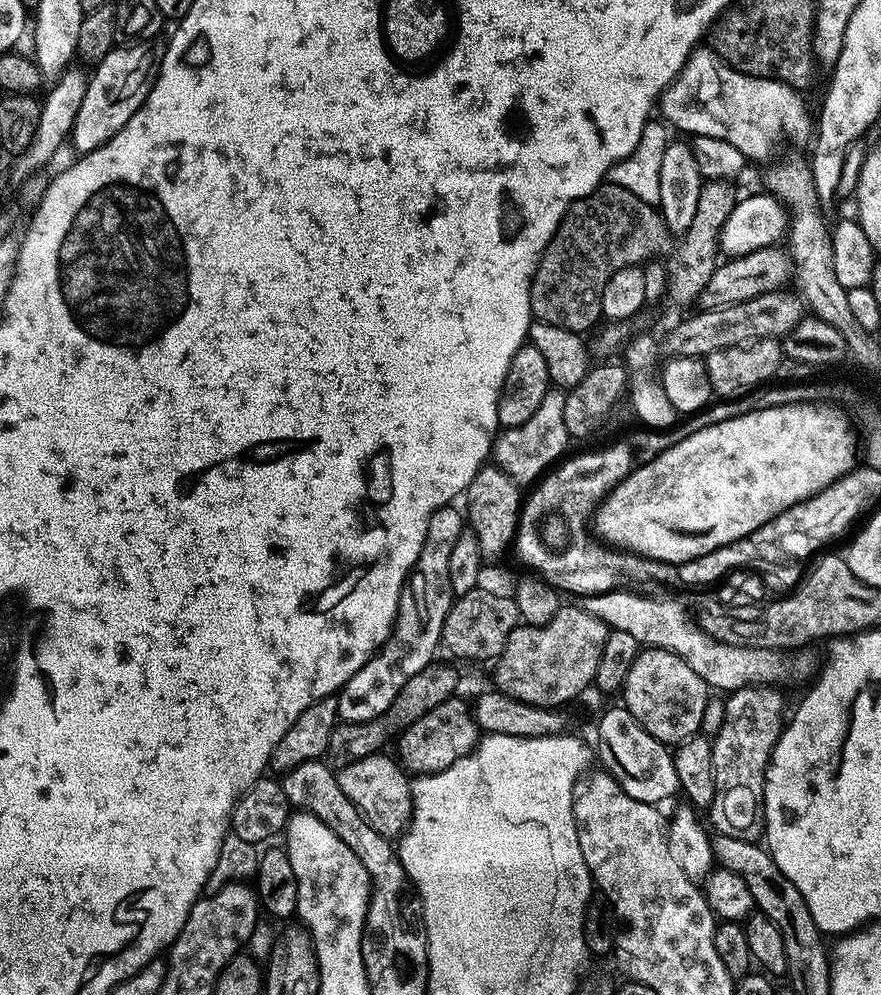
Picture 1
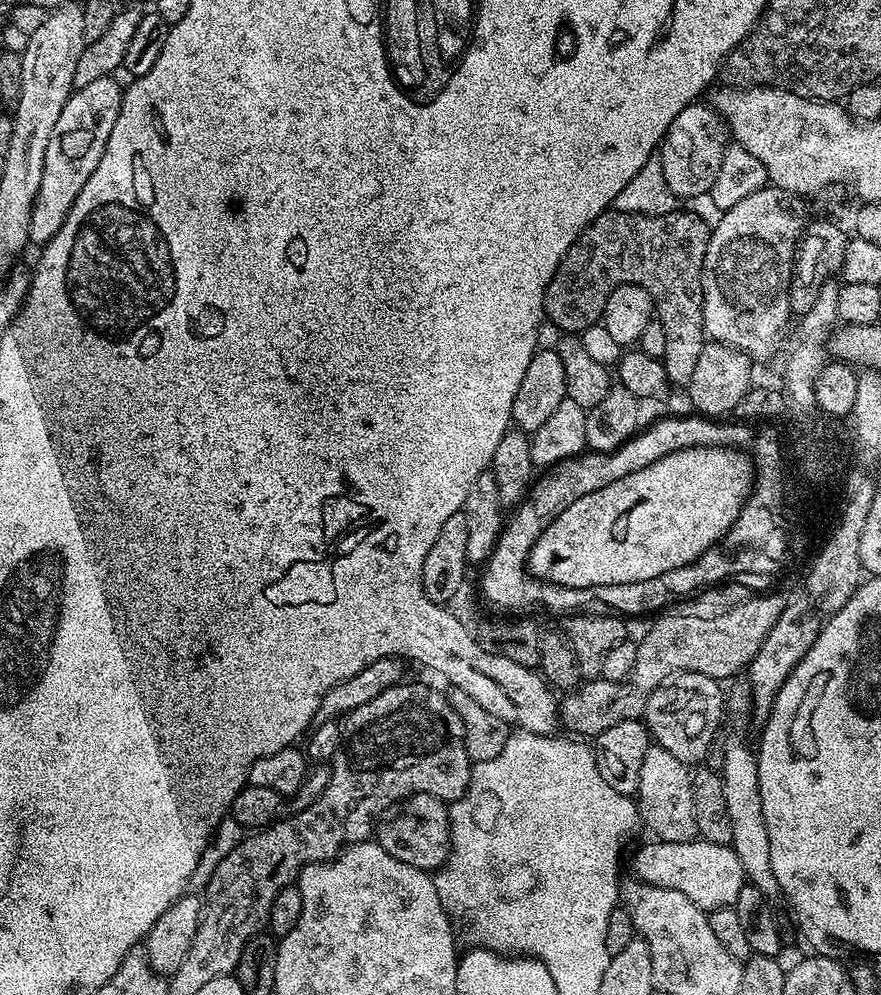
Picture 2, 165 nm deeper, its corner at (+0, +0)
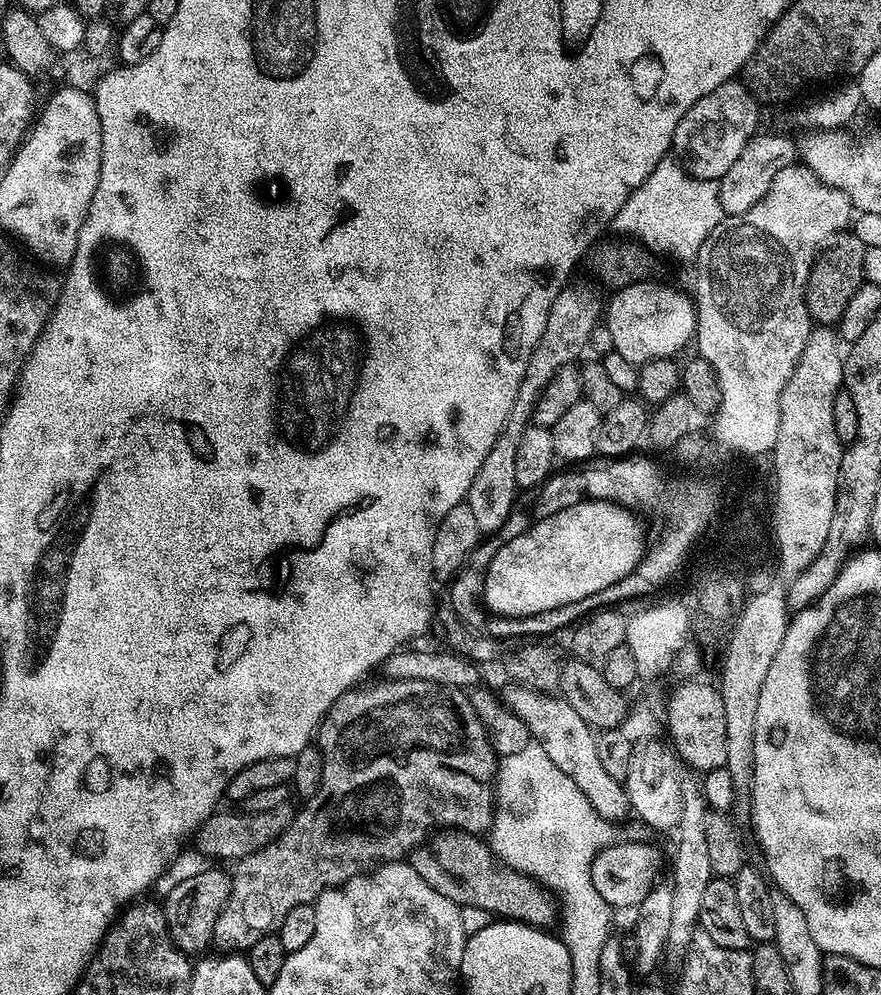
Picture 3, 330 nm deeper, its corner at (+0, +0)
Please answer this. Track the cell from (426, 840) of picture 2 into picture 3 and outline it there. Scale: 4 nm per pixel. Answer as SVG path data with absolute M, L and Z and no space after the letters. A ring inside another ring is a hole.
M448 830L441 836L444 836L441 840L433 839L427 846L413 852L410 863L430 886L434 886L434 890L438 890L438 894L442 894L442 898L450 898L450 902L459 904L464 910L477 908L480 912L493 912L496 915L493 917L530 924L541 930L552 926L548 924L555 920L557 923L558 900L554 893L533 876L503 864L491 847L480 841L483 839L479 835Z

